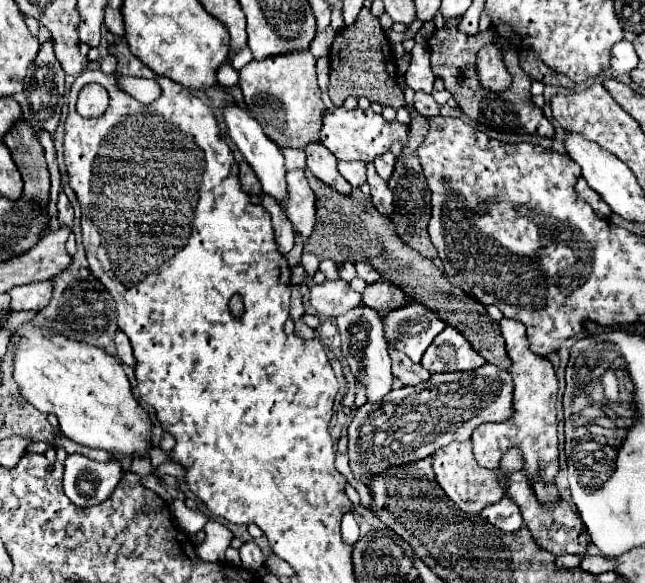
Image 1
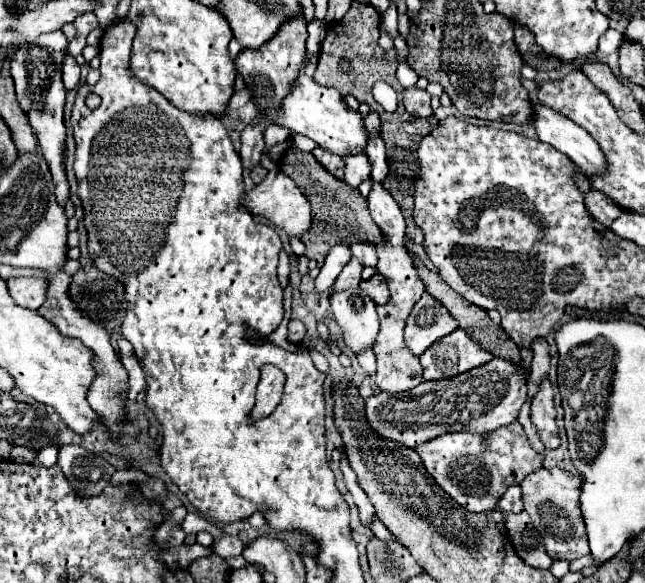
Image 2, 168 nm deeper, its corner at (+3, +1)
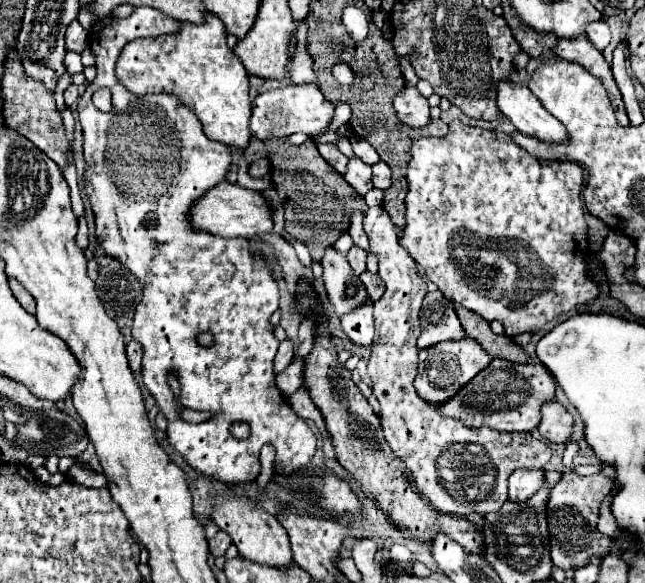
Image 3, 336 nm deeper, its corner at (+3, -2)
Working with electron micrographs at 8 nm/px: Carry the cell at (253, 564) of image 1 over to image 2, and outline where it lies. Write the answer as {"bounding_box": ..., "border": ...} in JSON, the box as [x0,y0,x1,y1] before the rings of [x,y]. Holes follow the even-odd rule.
{"bounding_box":[215,536,245,558],"border":[[[223,536],[219,542],[215,542],[215,554],[221,558],[231,558],[243,554],[245,544],[237,536]]]}

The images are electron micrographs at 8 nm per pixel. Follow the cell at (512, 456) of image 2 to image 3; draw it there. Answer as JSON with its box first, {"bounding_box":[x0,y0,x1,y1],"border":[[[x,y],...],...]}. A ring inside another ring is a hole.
{"bounding_box":[363,207,551,515],"border":[[[371,207],[365,213],[363,229],[369,237],[371,253],[379,257],[379,277],[385,283],[385,293],[379,301],[375,301],[375,339],[371,345],[369,357],[369,377],[373,381],[373,395],[379,399],[379,421],[383,435],[405,467],[409,469],[409,477],[413,485],[417,485],[419,493],[423,493],[431,505],[445,513],[469,515],[469,513],[489,513],[497,511],[507,501],[507,479],[517,467],[545,467],[551,459],[551,447],[541,439],[535,439],[531,433],[499,433],[491,427],[467,427],[463,421],[453,417],[443,417],[435,407],[427,405],[417,391],[413,389],[413,379],[417,375],[417,337],[419,337],[419,311],[421,301],[427,293],[427,285],[419,267],[409,257],[409,253],[399,245],[399,237],[395,225],[383,207]]]}

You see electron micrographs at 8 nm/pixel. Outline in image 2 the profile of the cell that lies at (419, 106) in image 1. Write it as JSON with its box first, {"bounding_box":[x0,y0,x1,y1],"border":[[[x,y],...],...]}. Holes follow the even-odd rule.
{"bounding_box":[403,88,433,118],"border":[[[407,88],[403,92],[403,104],[405,104],[407,112],[413,114],[413,116],[427,118],[427,116],[433,114],[433,110],[431,110],[431,96],[425,90]]]}

